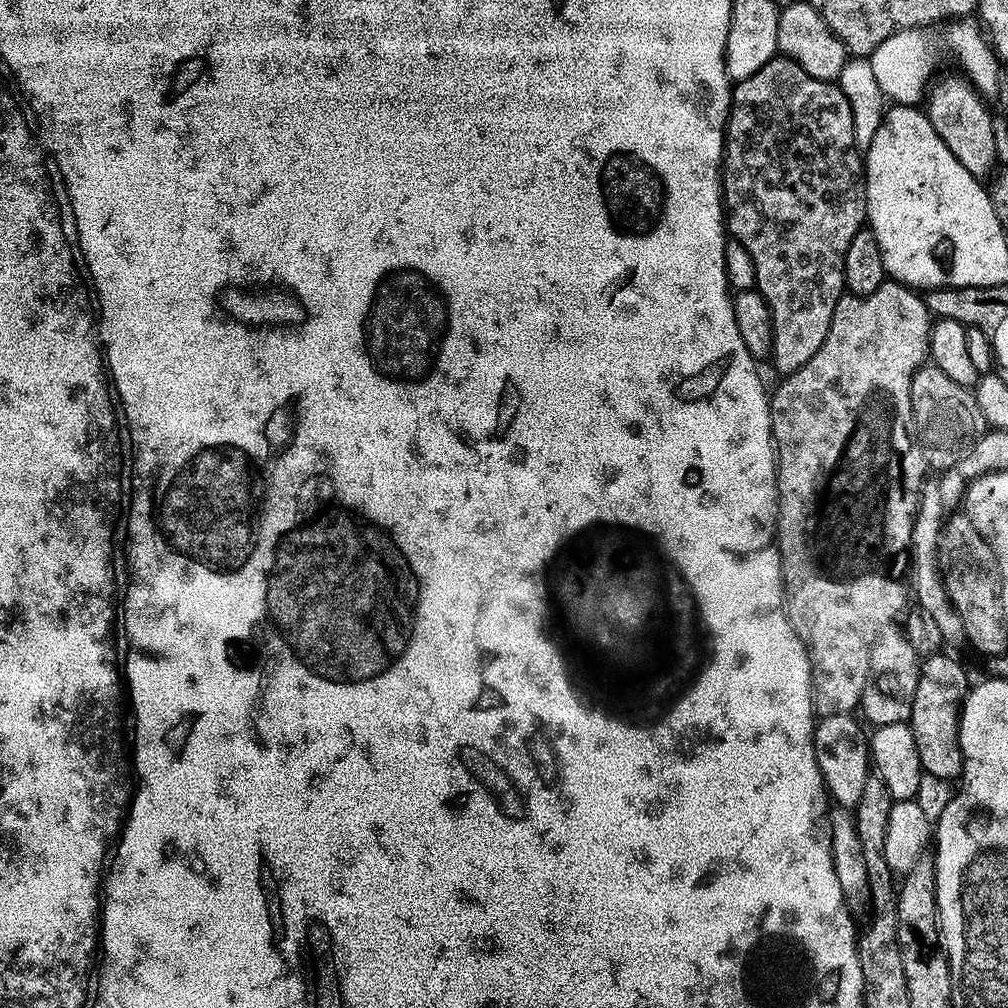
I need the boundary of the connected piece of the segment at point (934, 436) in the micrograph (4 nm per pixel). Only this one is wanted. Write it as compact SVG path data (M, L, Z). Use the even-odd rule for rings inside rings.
M931 362L921 364L914 374L910 382L910 402L913 405L910 420L918 443L924 449L925 461L937 470L962 462L962 458L974 450L978 438L989 431L990 425L978 406L975 391L963 388L954 378L946 378Z

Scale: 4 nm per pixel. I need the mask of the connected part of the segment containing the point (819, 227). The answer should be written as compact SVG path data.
M780 54L773 58L770 62L766 62L766 66L762 66L762 70L758 70L754 74L750 74L750 78L739 81L732 88L732 107L728 113L728 122L724 130L724 159L722 161L722 199L724 202L724 218L726 221L726 232L729 237L732 236L748 251L748 256L752 259L752 272L756 275L755 291L760 293L761 298L768 304L769 310L772 312L772 351L770 353L770 361L774 367L780 371L780 374L791 374L798 371L803 364L810 362L810 358L814 358L814 354L818 350L818 346L822 346L822 342L826 338L826 330L830 330L830 318L834 314L834 306L839 302L840 297L845 295L844 287L844 263L846 262L846 250L850 246L850 242L854 238L854 234L862 231L866 224L868 207L866 206L866 194L864 193L864 165L862 163L861 153L858 151L856 143L856 135L850 127L852 111L850 110L850 102L846 102L846 94L842 94L839 83L830 80L819 80L810 74L806 74L806 70L802 70L802 66L798 66L793 60L787 56Z

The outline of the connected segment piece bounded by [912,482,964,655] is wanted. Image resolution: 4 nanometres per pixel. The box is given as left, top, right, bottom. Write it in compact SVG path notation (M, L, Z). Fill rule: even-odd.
M927 483L921 493L920 503L917 507L916 520L912 526L912 552L916 557L924 555L928 566L926 572L920 572L912 578L912 590L916 599L920 604L921 610L928 618L930 624L930 636L932 639L938 639L939 649L944 651L948 655L959 653L961 650L964 636L962 632L962 622L959 616L956 614L957 609L955 605L951 603L947 592L945 592L945 586L943 581L943 575L941 570L938 570L938 560L936 558L936 550L940 542L940 534L942 532L942 520L944 518L944 503L946 503L946 497L943 493L943 489L937 483Z

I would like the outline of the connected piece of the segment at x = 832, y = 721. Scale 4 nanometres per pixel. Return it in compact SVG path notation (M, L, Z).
M836 712L818 726L820 773L824 776L827 795L833 801L838 800L844 810L856 809L858 798L862 798L862 789L872 772L870 734L855 716L853 713Z

